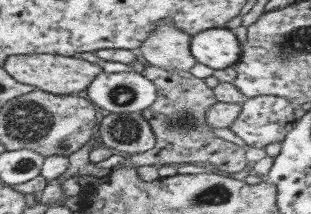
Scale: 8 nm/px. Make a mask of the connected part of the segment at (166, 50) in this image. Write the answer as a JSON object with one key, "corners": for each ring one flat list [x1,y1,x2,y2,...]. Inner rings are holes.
{"corners":[[164,21,137,51,144,63,166,71,188,71,197,64,190,52,190,34]]}

